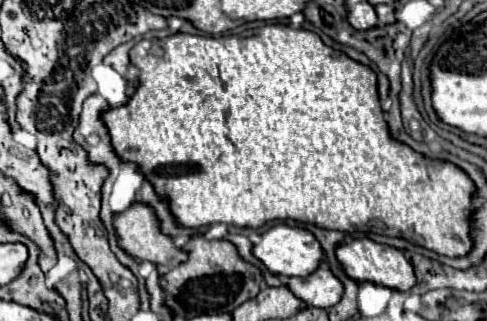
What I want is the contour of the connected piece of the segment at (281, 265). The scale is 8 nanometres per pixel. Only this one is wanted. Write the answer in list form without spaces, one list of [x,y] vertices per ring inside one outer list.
[[[273,225],[261,235],[261,241],[251,247],[251,253],[273,273],[273,275],[287,275],[287,277],[303,277],[315,271],[323,259],[323,249],[319,241],[301,227],[291,227],[291,225]]]

